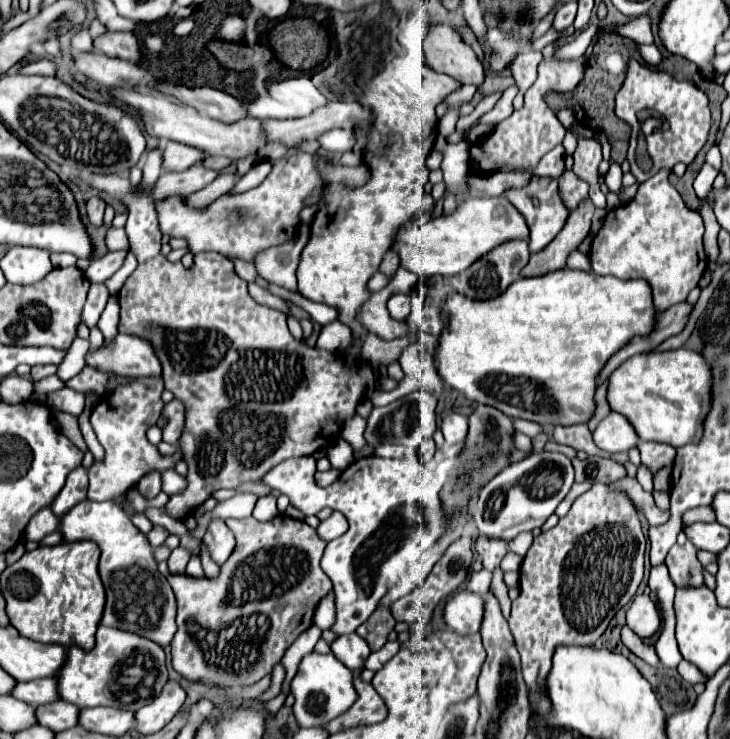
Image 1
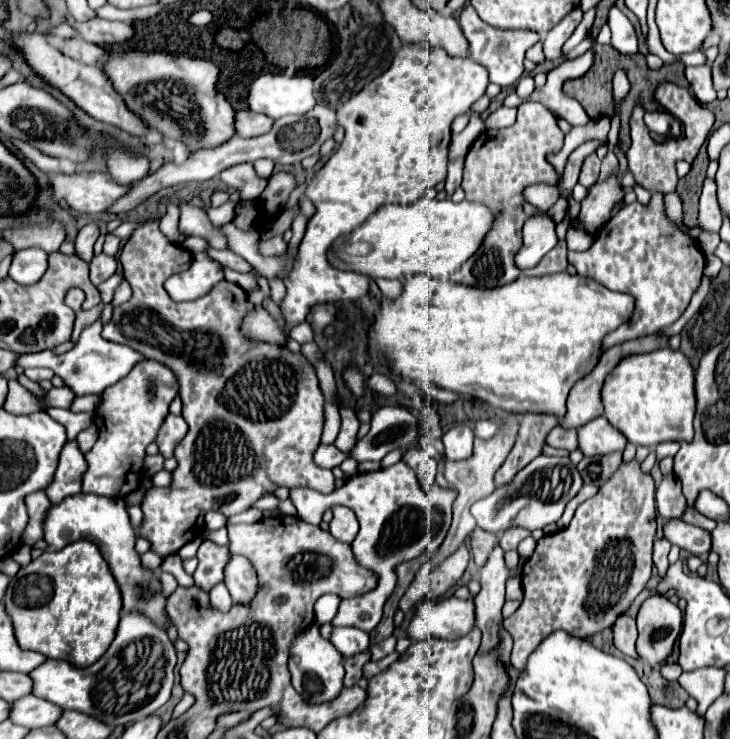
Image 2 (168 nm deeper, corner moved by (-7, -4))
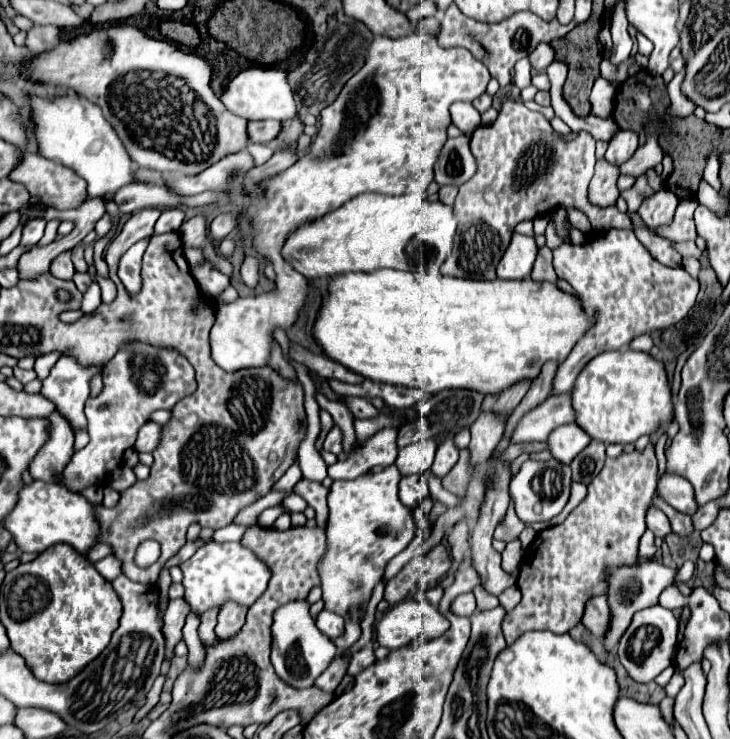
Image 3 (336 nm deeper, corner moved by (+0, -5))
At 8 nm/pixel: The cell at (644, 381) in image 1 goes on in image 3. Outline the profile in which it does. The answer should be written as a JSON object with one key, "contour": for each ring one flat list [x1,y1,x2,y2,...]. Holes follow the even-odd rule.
{"contour":[[605,351,593,357,579,373,571,403,575,409,575,423,605,445,633,443,641,435,651,435,661,425,673,419,673,397,667,373,661,361,641,351]]}

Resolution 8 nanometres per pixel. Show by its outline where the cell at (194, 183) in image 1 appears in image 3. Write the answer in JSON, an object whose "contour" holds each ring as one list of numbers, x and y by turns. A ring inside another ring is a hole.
{"contour":[[23,151,21,161,9,173,9,179,25,185,31,195,39,195,41,205,45,205,45,207,55,207,55,209,61,209,61,211,63,209,75,209,87,199,87,183,73,169,63,167,61,163,43,159,41,155,35,155,35,153,29,153,29,151]]}

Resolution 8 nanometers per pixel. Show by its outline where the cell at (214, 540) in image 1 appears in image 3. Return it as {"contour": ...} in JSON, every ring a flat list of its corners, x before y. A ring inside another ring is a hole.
{"contour":[[227,603,217,615,217,625,215,625,217,639,221,639,221,641,233,639,245,623,245,615,247,615,245,607,239,607,235,603]]}

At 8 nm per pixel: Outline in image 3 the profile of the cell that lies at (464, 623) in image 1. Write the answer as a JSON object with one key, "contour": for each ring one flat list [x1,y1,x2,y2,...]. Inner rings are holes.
{"contour":[[405,599,393,605,377,623,375,623,375,639,381,647,399,649,423,637,423,641,435,639,443,635,449,627,449,621,437,611,435,605]]}

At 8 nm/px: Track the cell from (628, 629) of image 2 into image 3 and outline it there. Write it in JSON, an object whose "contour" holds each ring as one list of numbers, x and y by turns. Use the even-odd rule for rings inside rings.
{"contour":[[605,595,589,599,589,603,585,605,585,615,581,623,599,639,605,635,607,625,609,625,609,605,607,605]]}

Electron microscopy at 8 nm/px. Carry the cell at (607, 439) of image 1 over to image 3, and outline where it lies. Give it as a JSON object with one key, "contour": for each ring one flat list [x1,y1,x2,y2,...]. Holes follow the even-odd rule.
{"contour":[[567,423,551,431,545,443,553,459,561,463,571,463,573,457,589,445,589,441,591,441,589,435,581,427,577,427,575,423]]}

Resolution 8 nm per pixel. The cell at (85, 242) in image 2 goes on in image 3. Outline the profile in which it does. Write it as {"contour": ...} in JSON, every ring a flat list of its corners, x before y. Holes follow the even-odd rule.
{"contour":[[65,251,65,253,57,255,57,257,51,261,49,273,51,273,53,277,57,277,57,279,65,279,65,281,73,279,75,269,73,269,73,263,71,263,71,251]]}

